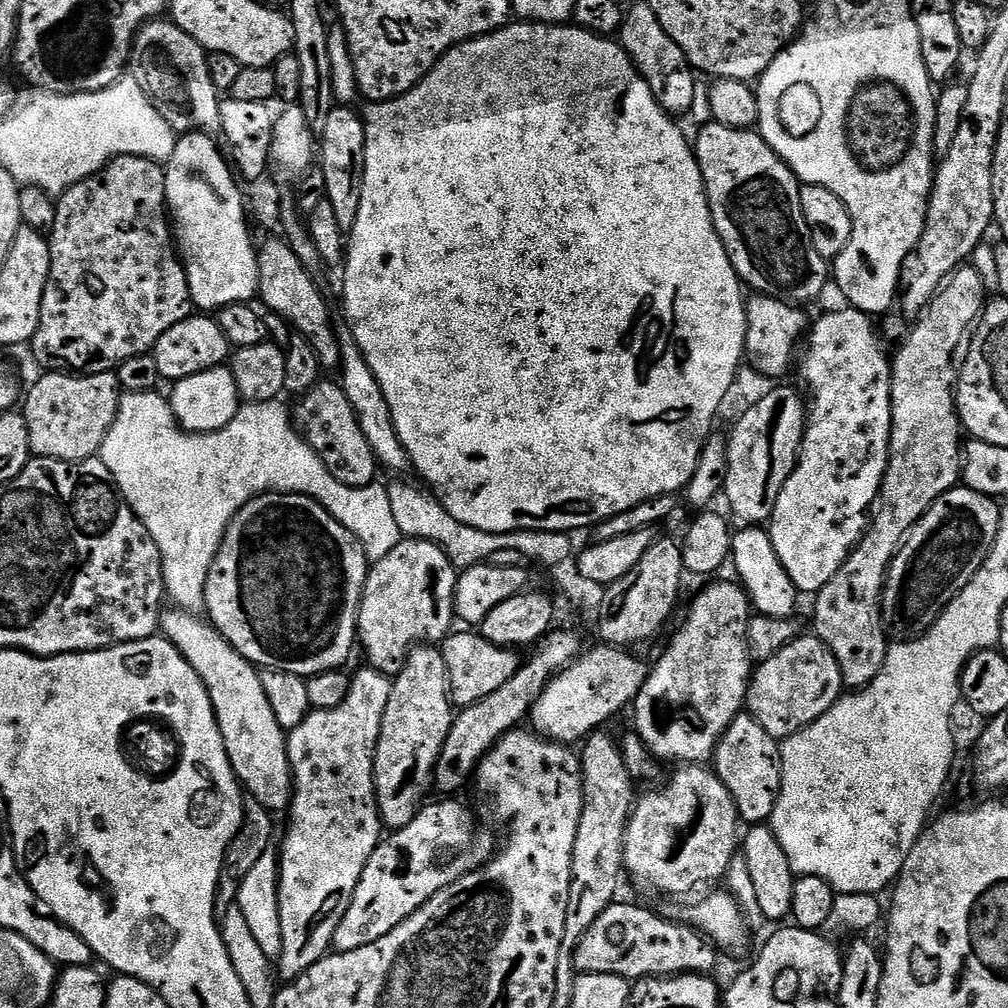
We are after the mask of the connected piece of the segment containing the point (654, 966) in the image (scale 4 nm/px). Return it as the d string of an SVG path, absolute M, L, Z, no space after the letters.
M613 902L602 914L598 914L598 922L586 930L582 942L578 942L576 951L572 953L577 973L614 974L624 980L635 982L658 976L686 976L689 974L715 973L718 949L708 937L701 932L675 919L667 920L648 908L639 908L636 904L620 904Z

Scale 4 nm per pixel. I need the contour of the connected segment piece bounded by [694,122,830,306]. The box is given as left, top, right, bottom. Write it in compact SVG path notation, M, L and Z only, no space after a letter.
M709 122L699 129L700 137L694 140L694 151L696 154L696 166L702 170L702 178L704 179L704 189L708 195L708 205L712 211L712 221L716 227L716 233L722 238L722 242L728 251L730 262L734 266L736 275L740 277L745 285L752 287L753 293L761 296L773 296L779 300L784 300L787 304L793 306L807 305L807 300L816 300L824 292L824 287L830 284L830 264L829 261L822 258L822 254L818 254L818 250L814 250L812 239L810 238L810 230L806 226L806 218L802 214L802 202L800 201L801 183L796 179L794 173L788 169L787 164L781 160L776 151L760 137L759 131L749 130L747 128L731 128L730 126L722 126L715 122Z

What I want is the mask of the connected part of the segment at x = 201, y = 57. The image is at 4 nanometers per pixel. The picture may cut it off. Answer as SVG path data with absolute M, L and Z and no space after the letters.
M171 19L150 20L136 31L128 55L127 71L130 79L142 86L154 110L158 110L158 114L170 122L173 132L212 134L219 129L222 96L216 91L214 82L210 82L208 52Z

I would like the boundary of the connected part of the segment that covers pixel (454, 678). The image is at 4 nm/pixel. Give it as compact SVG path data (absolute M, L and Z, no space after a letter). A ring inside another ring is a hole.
M472 630L453 631L442 642L446 674L448 675L448 691L453 705L457 709L469 708L474 702L486 698L486 694L494 694L501 686L506 686L510 678L521 666L522 660L513 649L499 648L486 637ZM473 632L473 633L472 633Z

